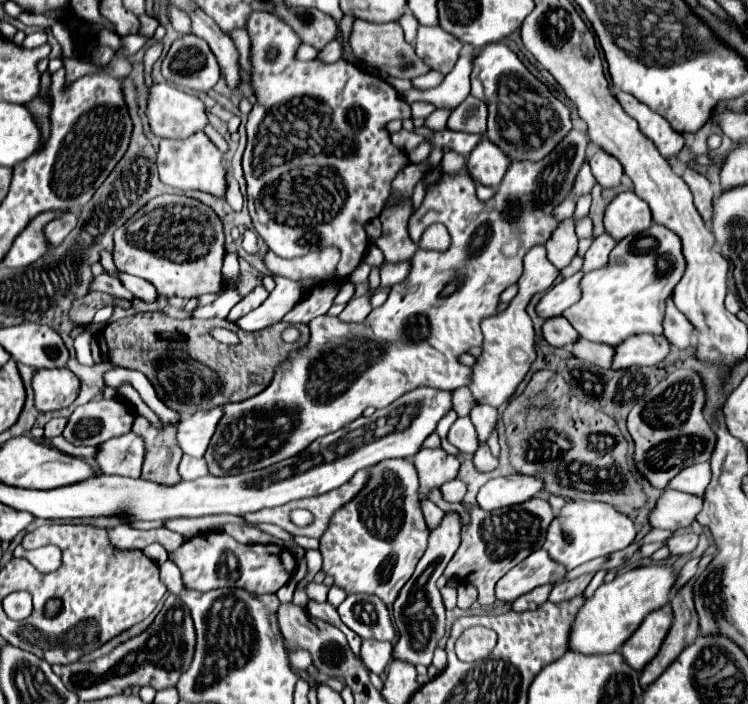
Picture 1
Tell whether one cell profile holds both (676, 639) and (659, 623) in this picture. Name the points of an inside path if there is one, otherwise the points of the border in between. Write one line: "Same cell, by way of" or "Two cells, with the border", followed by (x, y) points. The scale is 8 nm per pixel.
Two cells, with the border (639, 674), (656, 657), (670, 630), (673, 623), (673, 609), (669, 604)

